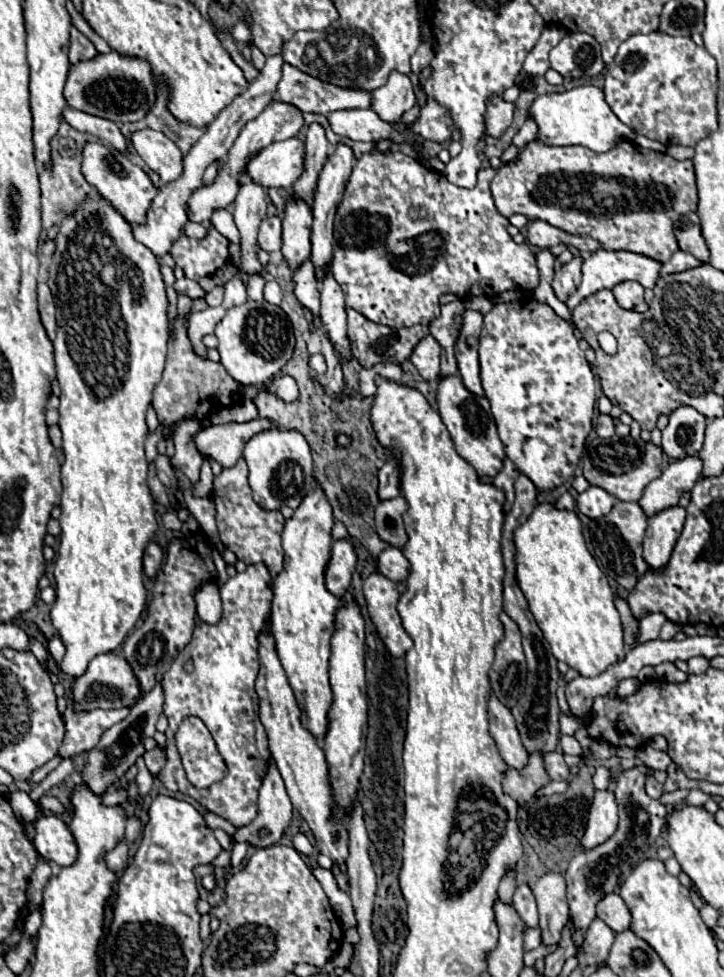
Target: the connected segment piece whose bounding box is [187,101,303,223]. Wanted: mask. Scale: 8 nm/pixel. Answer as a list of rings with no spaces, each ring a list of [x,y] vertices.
[[[281,101],[269,103],[269,105],[265,107],[265,111],[263,111],[257,119],[249,121],[249,123],[241,129],[241,133],[239,133],[237,141],[233,143],[233,147],[229,149],[227,159],[225,159],[223,167],[219,169],[215,181],[209,183],[209,185],[199,187],[199,189],[191,195],[191,199],[189,199],[189,203],[187,203],[187,211],[189,211],[187,217],[189,217],[189,221],[193,221],[193,223],[209,223],[213,211],[231,207],[231,203],[235,201],[235,195],[237,195],[237,191],[239,191],[239,181],[241,181],[241,177],[245,175],[247,161],[249,161],[253,155],[257,155],[261,149],[265,149],[267,145],[271,145],[271,143],[275,143],[275,141],[283,141],[283,139],[295,137],[301,127],[303,127],[303,117],[301,117],[301,111],[299,111],[297,107],[293,107],[293,105],[289,105],[289,103],[281,103]]]

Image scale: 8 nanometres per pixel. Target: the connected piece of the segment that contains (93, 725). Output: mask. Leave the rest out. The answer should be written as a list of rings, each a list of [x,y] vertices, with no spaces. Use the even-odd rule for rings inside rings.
[[[55,685],[55,691],[59,697],[67,699],[65,739],[63,739],[63,745],[59,747],[59,757],[63,759],[69,759],[69,757],[73,759],[81,753],[91,751],[101,739],[105,729],[109,729],[111,725],[119,723],[129,715],[129,711],[101,711],[101,709],[77,711],[61,685]]]

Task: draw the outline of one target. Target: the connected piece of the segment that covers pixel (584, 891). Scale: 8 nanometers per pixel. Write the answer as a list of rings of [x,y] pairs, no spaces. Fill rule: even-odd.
[[[633,767],[633,769],[625,769],[619,775],[619,781],[615,785],[615,797],[619,803],[619,827],[615,835],[593,849],[579,851],[569,863],[565,879],[567,879],[567,899],[569,899],[569,909],[571,909],[569,917],[579,927],[577,943],[583,941],[583,935],[589,923],[595,919],[597,901],[615,889],[623,871],[625,869],[631,871],[633,863],[639,861],[639,855],[647,855],[655,839],[661,835],[663,823],[669,811],[667,807],[663,807],[661,801],[651,799],[645,793],[645,773],[647,771],[649,771],[647,767]]]

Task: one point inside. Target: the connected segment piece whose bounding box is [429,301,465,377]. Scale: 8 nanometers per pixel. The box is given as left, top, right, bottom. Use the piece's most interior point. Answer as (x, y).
(444, 328)

